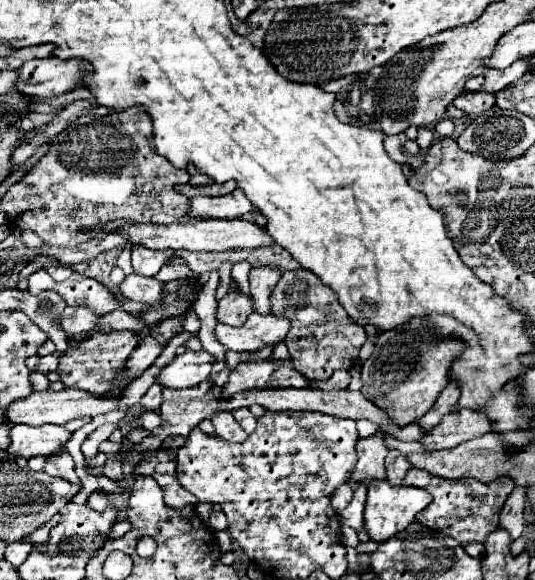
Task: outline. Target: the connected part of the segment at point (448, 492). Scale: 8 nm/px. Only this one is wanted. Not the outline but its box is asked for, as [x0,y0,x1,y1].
[402,469,512,547]

